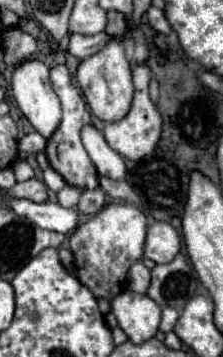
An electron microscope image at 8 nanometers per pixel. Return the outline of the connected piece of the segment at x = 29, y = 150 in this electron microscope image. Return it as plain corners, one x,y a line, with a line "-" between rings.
32,132
24,140
20,140
20,158
26,158
28,154
38,154
46,148
46,140
40,138
40,134

